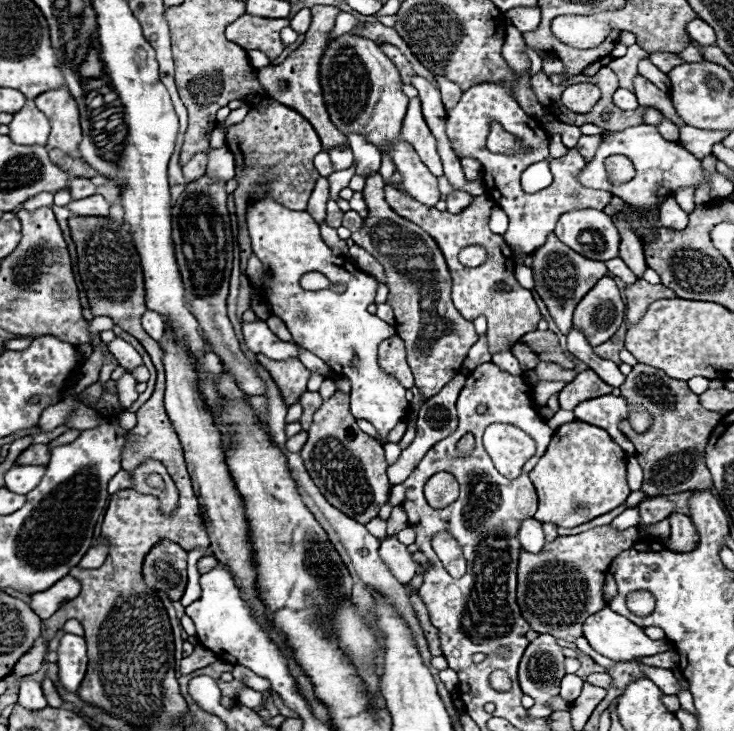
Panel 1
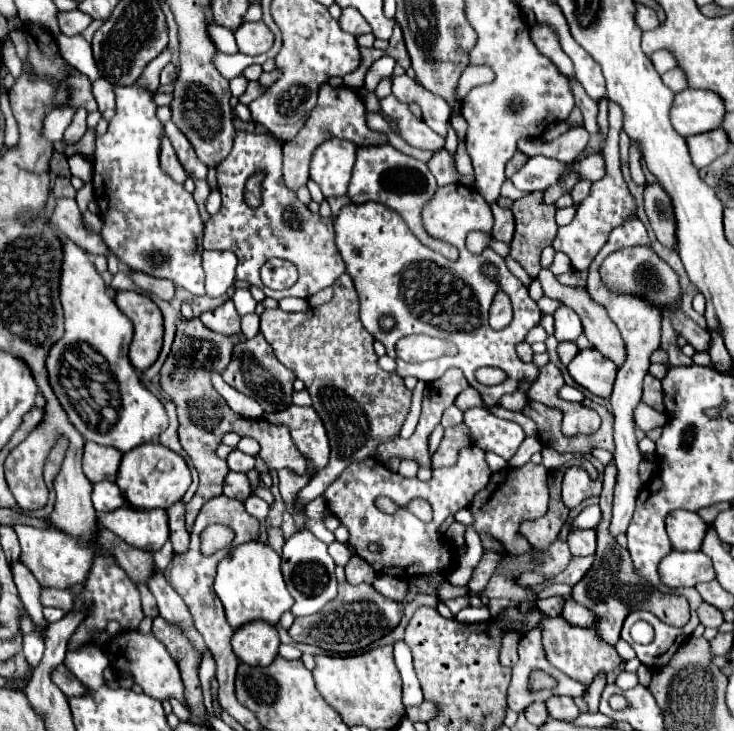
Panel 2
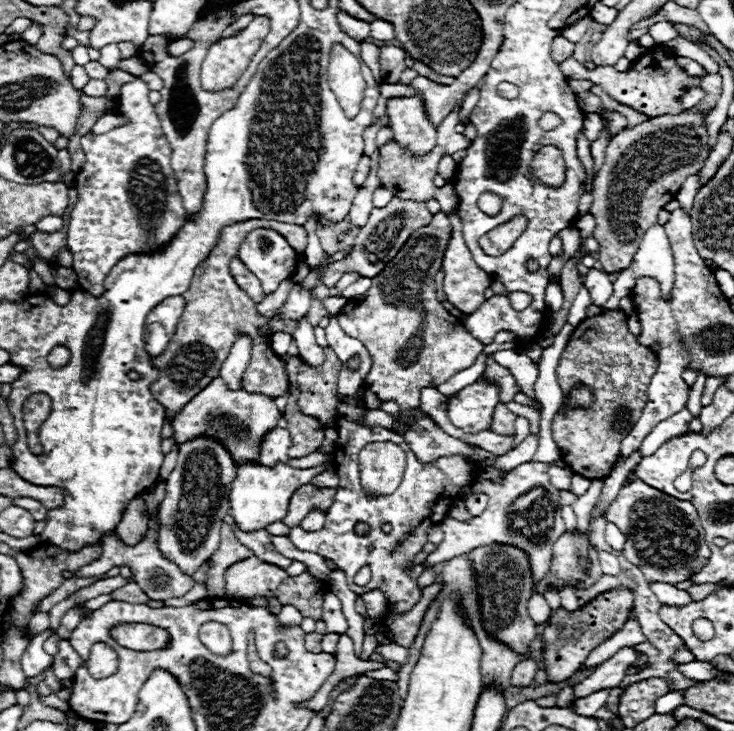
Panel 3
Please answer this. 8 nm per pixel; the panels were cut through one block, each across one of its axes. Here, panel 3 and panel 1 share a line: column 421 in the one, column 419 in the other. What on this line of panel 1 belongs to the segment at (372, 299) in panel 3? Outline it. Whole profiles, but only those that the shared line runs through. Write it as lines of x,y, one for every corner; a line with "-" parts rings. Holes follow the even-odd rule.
368,176
362,194
368,206
368,218
364,218
364,226
352,234
352,240
368,250
368,254
372,254
386,270
386,286
390,288
386,304
394,310
396,334
406,342
406,360
414,372
416,386
420,388
422,398
428,400
460,372
478,334
474,332
474,324
464,320
452,304
450,272
440,248
434,246
434,240
422,228
390,210
384,200
382,176

